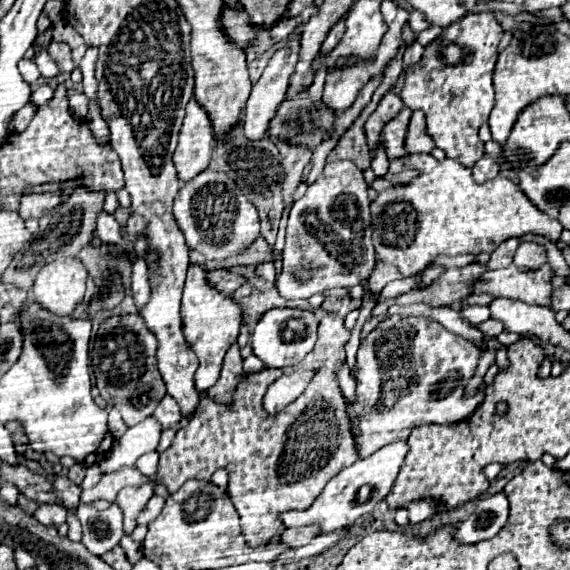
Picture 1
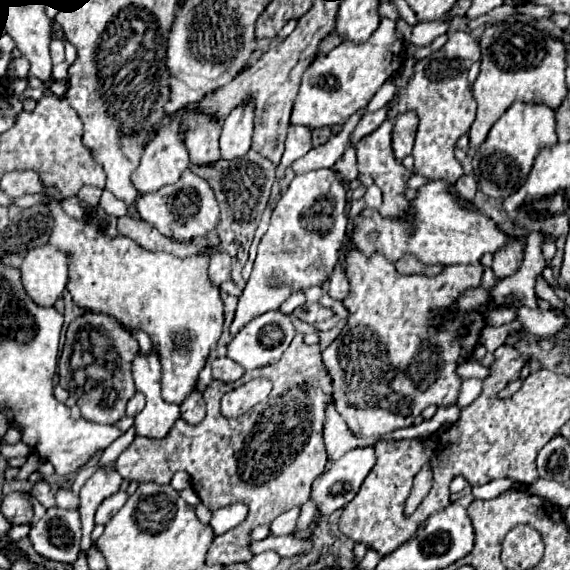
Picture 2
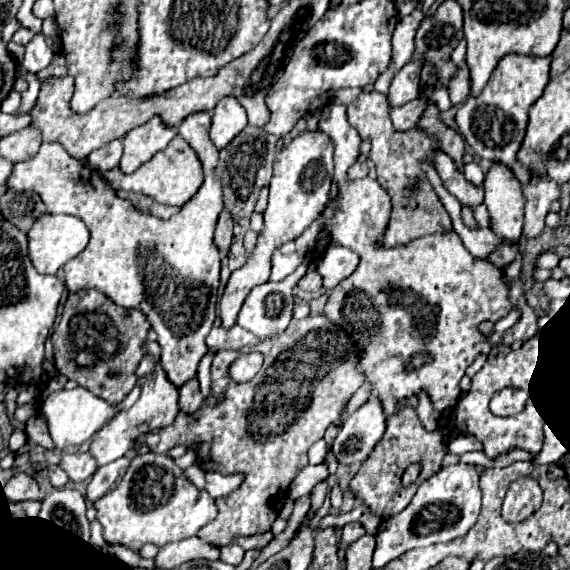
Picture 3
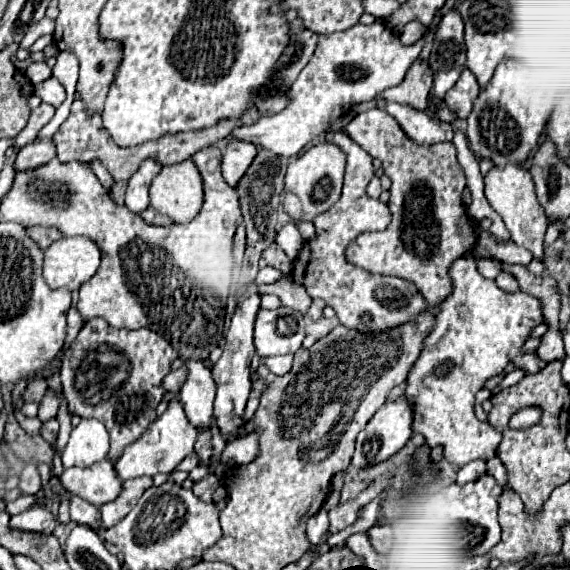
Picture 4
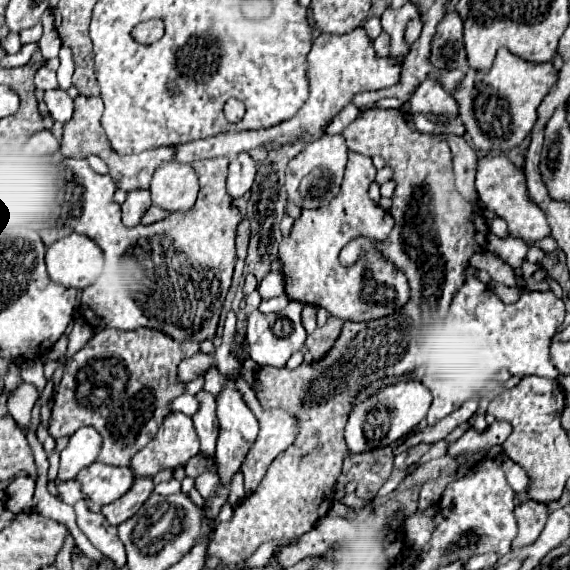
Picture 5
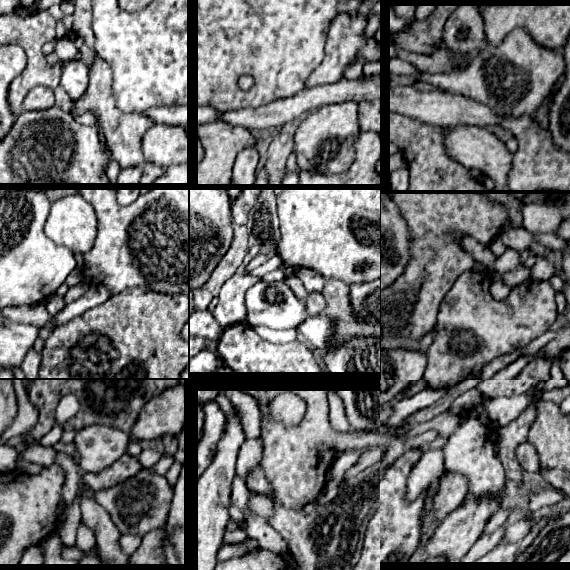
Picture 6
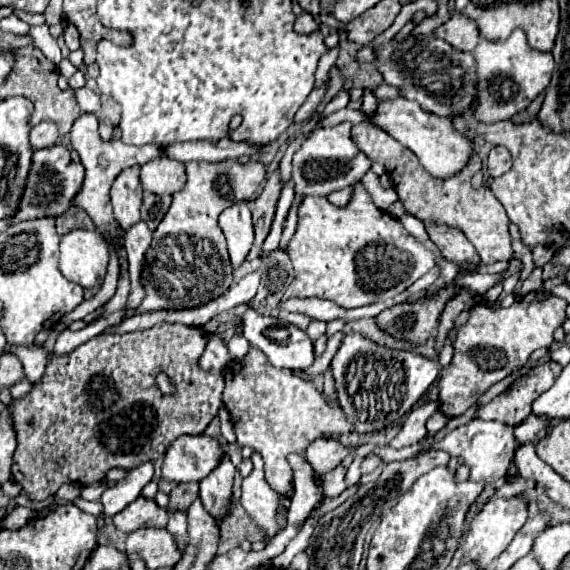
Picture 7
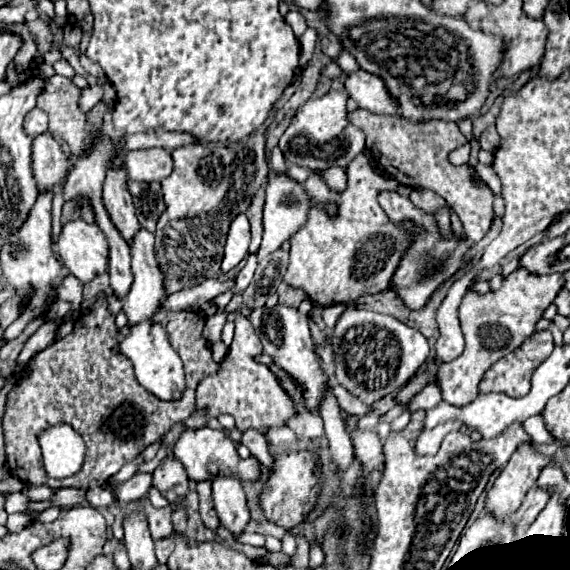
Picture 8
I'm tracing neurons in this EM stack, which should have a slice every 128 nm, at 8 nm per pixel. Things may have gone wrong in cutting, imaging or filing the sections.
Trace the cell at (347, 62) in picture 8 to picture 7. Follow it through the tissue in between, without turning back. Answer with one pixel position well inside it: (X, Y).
(385, 92)

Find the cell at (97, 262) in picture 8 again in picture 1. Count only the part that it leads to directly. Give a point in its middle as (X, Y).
(60, 288)

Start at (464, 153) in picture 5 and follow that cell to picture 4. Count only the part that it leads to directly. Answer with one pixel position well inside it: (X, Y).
(419, 127)

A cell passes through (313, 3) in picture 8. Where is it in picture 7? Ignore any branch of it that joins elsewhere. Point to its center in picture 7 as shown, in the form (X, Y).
(347, 9)

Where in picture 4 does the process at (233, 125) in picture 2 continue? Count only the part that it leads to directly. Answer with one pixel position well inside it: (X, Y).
(239, 153)

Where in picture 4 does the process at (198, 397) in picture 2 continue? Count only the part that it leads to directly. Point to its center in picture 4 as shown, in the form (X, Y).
(203, 448)

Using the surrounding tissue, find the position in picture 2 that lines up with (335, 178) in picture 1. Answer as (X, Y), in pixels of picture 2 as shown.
(311, 185)

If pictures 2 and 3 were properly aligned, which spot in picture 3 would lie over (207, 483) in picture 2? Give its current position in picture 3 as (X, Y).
(208, 452)

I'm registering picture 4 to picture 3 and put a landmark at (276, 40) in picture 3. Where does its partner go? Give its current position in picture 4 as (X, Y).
(282, 59)

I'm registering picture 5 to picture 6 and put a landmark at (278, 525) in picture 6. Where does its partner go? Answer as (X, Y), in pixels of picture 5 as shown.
(283, 540)

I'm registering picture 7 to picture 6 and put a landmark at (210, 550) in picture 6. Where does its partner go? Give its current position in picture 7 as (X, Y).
(216, 567)

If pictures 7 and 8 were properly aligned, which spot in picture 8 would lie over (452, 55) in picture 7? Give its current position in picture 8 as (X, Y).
(433, 33)

